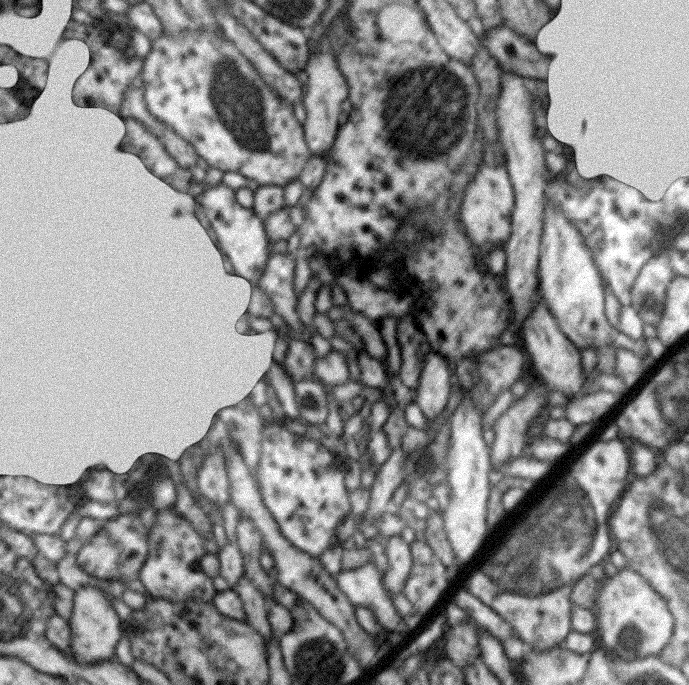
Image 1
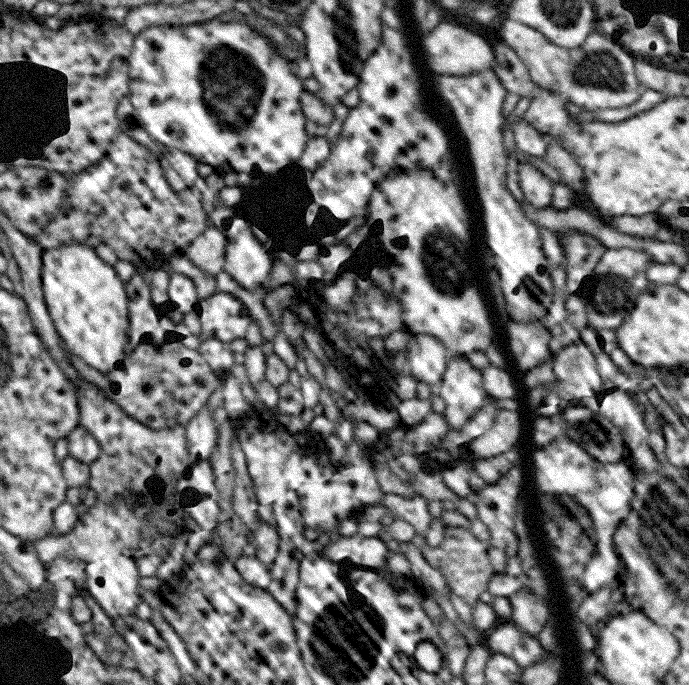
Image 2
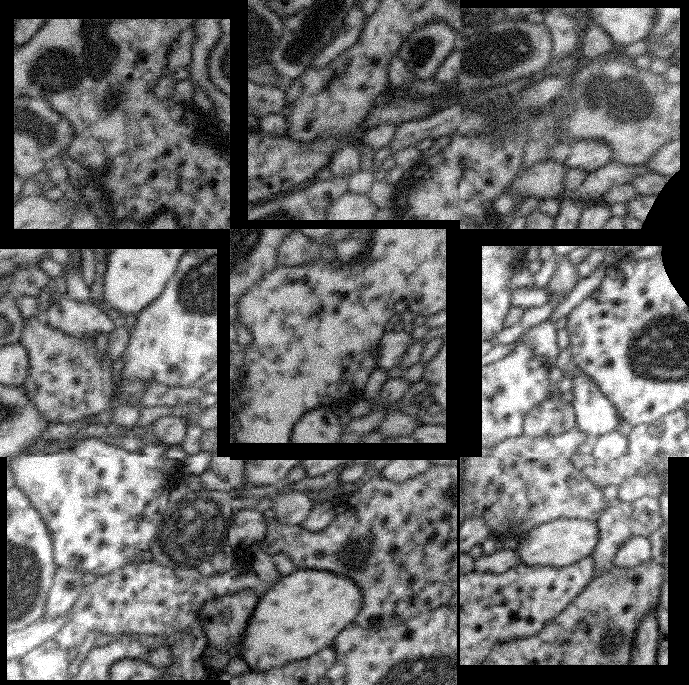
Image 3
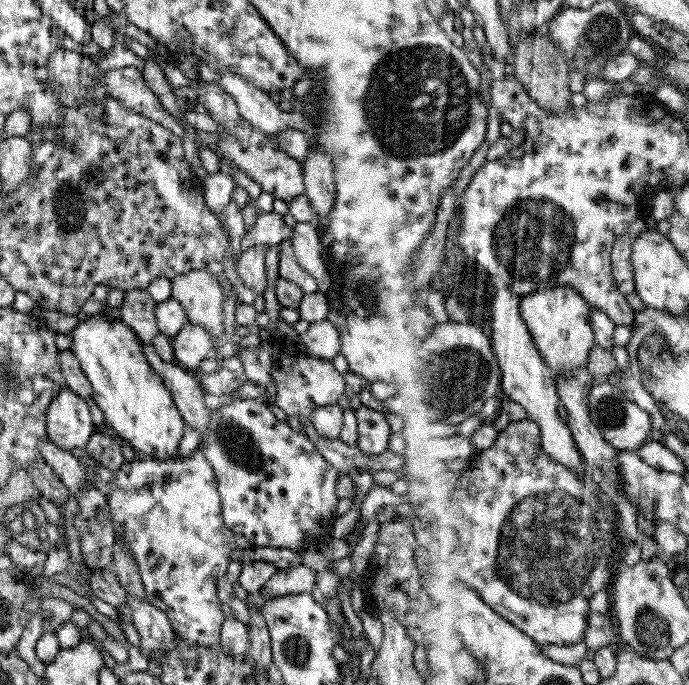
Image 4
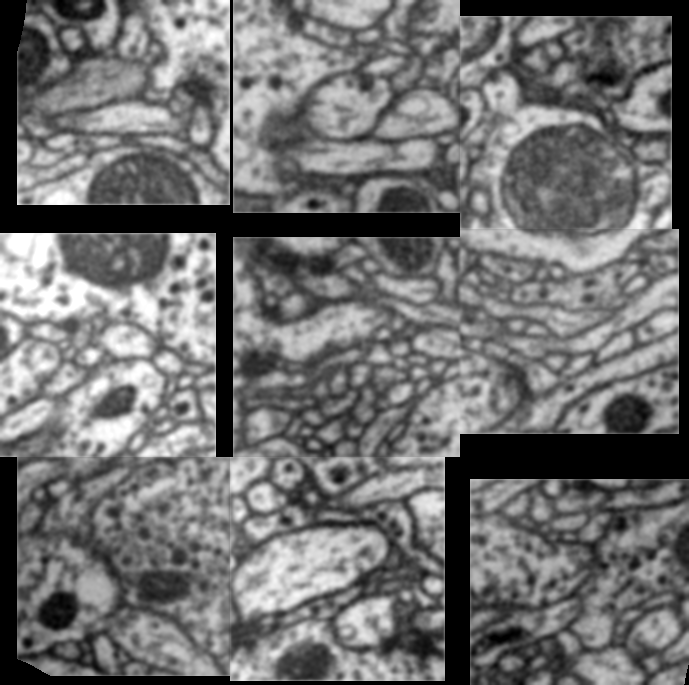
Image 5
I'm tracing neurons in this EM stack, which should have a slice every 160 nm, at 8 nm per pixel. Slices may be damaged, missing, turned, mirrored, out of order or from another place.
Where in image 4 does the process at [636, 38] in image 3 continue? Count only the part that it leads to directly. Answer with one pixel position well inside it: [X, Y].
[654, 619]

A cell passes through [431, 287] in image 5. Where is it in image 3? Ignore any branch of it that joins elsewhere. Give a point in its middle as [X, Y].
[297, 248]

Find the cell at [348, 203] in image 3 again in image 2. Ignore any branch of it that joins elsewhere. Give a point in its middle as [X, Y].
[462, 388]

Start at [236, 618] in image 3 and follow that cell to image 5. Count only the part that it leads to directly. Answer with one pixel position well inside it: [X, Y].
[146, 635]

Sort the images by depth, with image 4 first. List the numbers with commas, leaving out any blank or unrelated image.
4, 5, 1, 2, 3

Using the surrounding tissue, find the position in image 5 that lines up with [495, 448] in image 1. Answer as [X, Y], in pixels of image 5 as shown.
[459, 205]

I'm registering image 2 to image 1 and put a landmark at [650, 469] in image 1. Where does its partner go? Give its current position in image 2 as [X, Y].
[663, 485]

